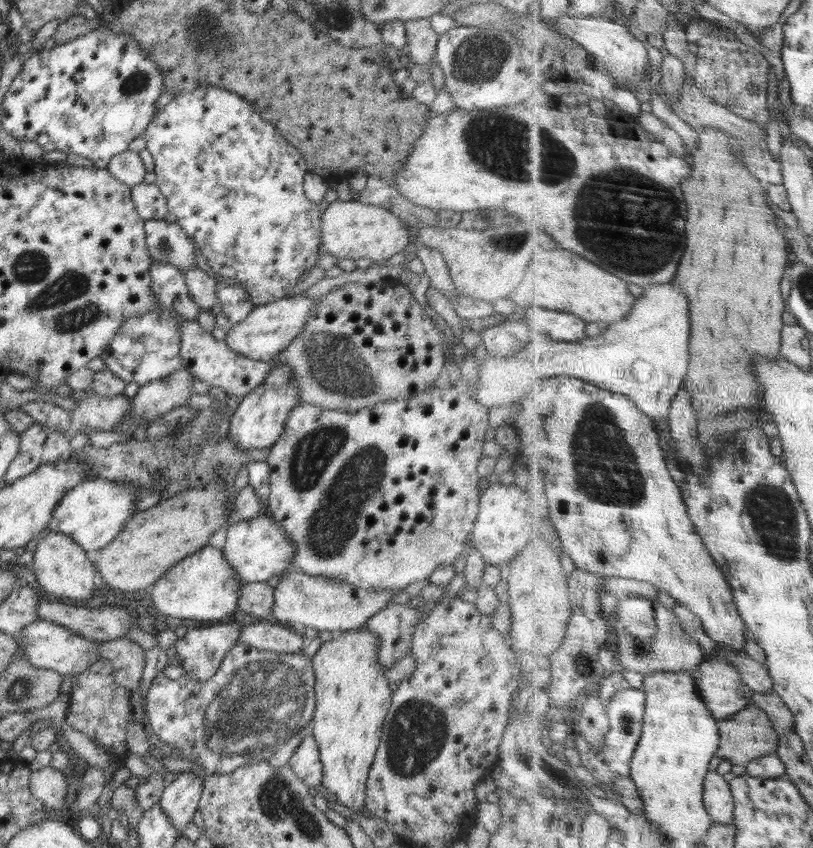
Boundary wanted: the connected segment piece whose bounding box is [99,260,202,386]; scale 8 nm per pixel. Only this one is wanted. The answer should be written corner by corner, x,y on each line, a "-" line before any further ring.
152,260
149,273
156,310
148,310
121,322
110,346
99,355
114,376
139,386
166,379
175,370
182,368
181,322
185,322
185,318
196,319
202,310
192,300
185,283
185,274
175,266

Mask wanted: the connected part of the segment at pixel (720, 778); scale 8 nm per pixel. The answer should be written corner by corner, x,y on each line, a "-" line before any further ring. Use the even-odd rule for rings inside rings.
711,771
705,782
705,789
705,805
715,818
715,822
734,822
737,804
731,782
717,771

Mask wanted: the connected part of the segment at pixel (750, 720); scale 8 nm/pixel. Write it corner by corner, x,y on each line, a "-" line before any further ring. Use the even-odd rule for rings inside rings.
751,704
734,717
719,721
723,742
719,750
722,759
731,761
731,764
748,766
757,758
776,753
779,749
781,735
776,730
771,716
758,704

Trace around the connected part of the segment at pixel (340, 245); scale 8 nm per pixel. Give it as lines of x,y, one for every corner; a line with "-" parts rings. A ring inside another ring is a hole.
336,200
321,214
321,248
338,260
369,258
381,261
389,259
412,243
413,238
409,235
408,225
382,206

